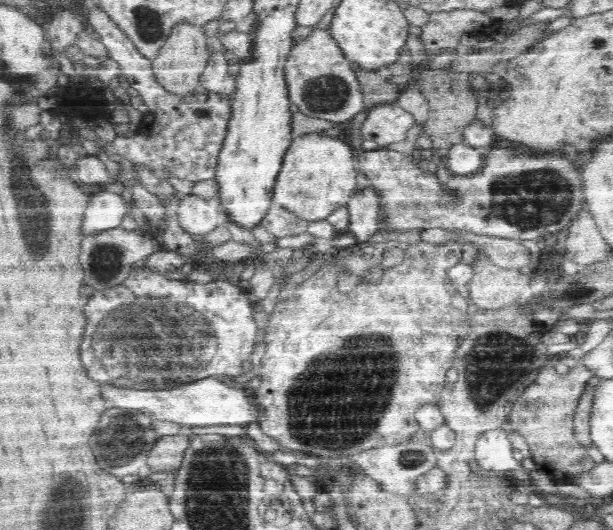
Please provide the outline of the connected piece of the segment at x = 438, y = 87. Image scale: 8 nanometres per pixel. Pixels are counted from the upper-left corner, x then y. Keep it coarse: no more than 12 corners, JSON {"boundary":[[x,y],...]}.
{"boundary":[[417,71],[429,103],[423,124],[443,158],[477,120],[465,72]]}

